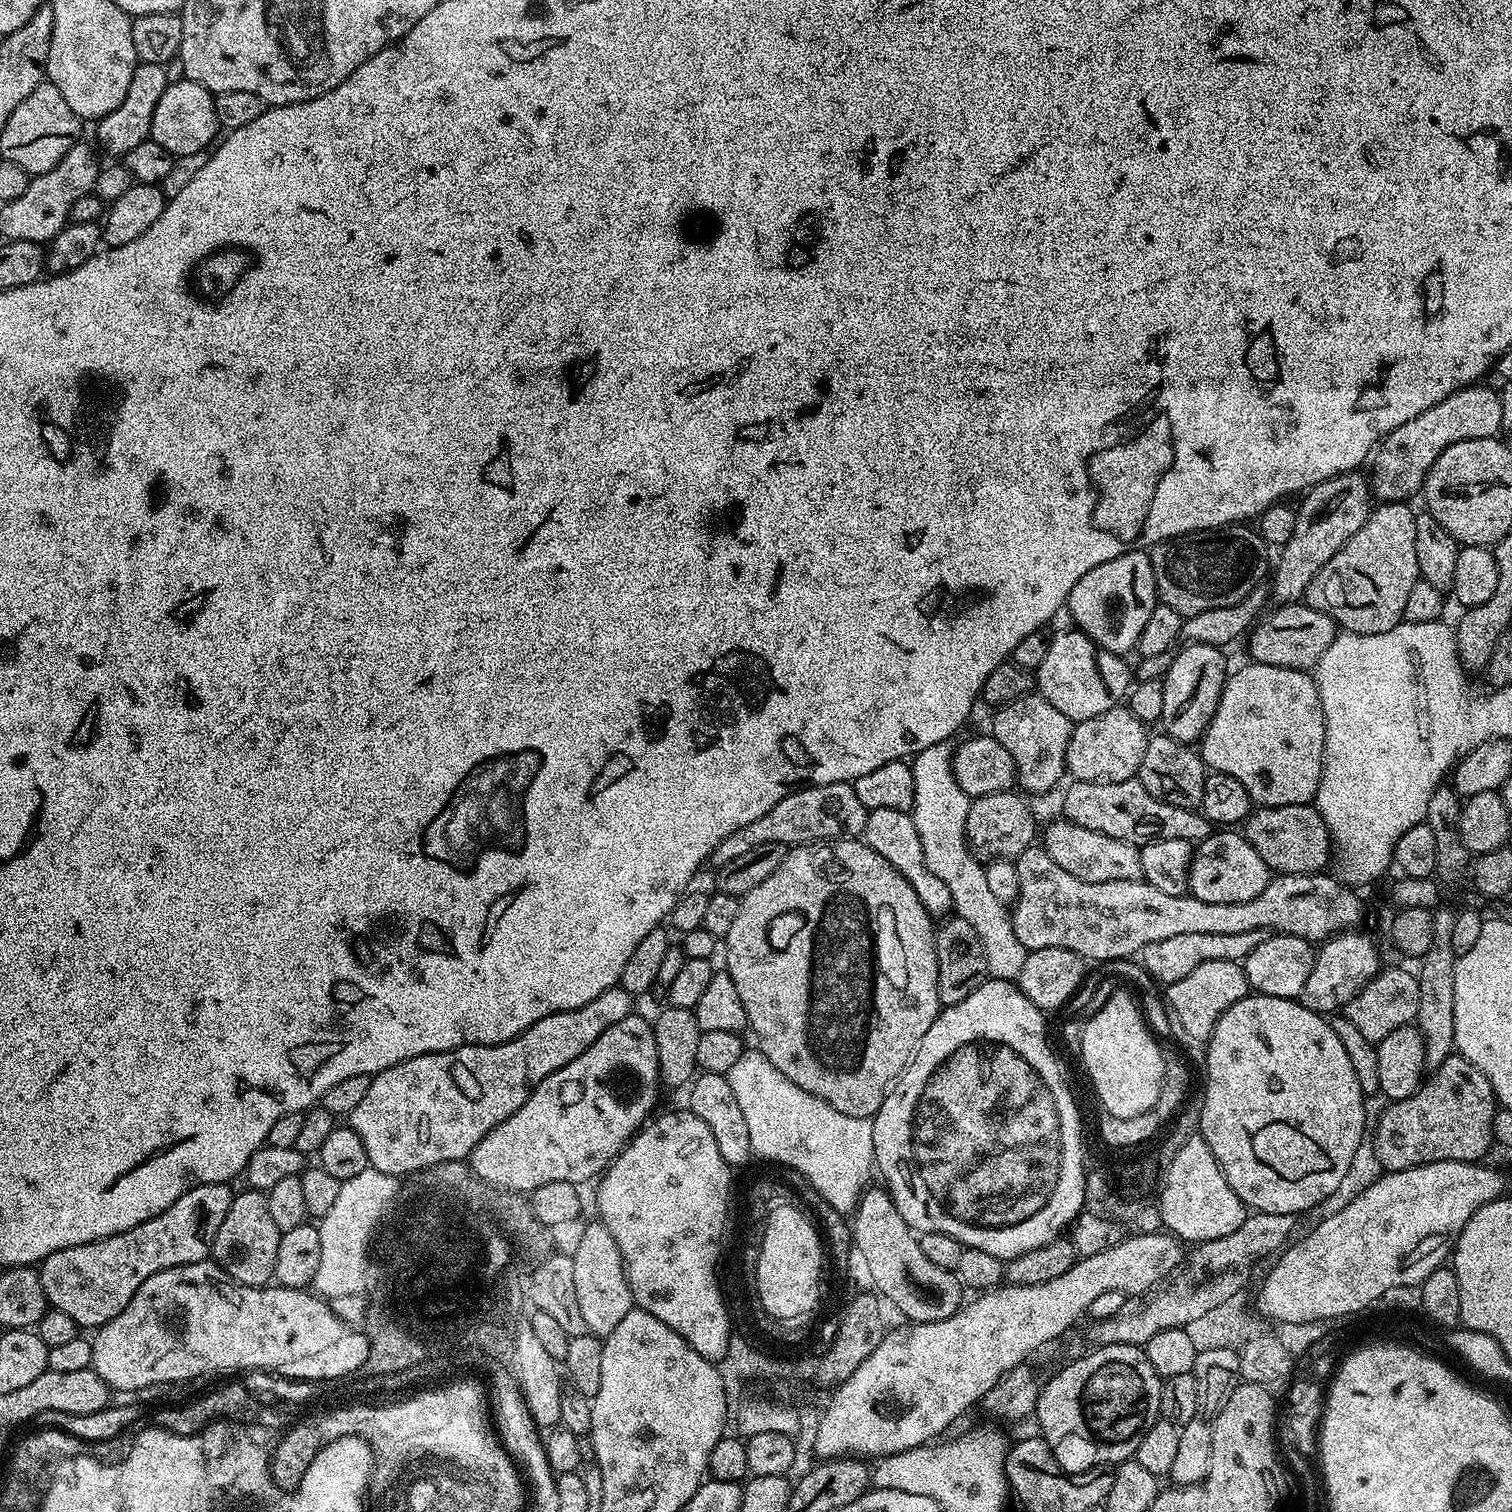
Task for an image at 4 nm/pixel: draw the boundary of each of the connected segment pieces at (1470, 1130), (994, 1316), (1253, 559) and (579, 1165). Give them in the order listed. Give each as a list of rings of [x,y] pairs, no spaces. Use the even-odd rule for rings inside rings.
[[[1459,1054],[1448,1056],[1446,1062],[1434,1069],[1431,1076],[1427,1082],[1421,1083],[1418,1091],[1410,1098],[1391,1101],[1376,1124],[1376,1156],[1384,1172],[1401,1172],[1414,1166],[1447,1160],[1480,1162],[1487,1157],[1484,1155],[1488,1147],[1493,1147],[1492,1127],[1498,1101],[1490,1078],[1486,1078],[1478,1066]]]
[[[1163,1231],[1145,1236],[1131,1235],[1125,1235],[1118,1246],[1110,1246],[1110,1250],[1098,1250],[1098,1254],[1077,1259],[1076,1264],[1066,1270],[1066,1274],[1050,1278],[1050,1282],[1038,1285],[1005,1282],[998,1288],[981,1291],[977,1300],[969,1299],[953,1316],[942,1318],[942,1322],[904,1322],[901,1328],[893,1332],[892,1329],[885,1331],[877,1349],[858,1366],[850,1378],[838,1384],[832,1401],[828,1400],[826,1407],[819,1413],[820,1421],[816,1424],[817,1457],[832,1460],[835,1456],[893,1456],[943,1437],[943,1432],[963,1412],[970,1411],[975,1404],[977,1407],[985,1394],[1007,1372],[1014,1370],[1018,1362],[1038,1350],[1042,1342],[1050,1342],[1050,1338],[1058,1338],[1058,1334],[1077,1327],[1081,1323],[1080,1315],[1083,1312],[1085,1315],[1091,1309],[1094,1298],[1110,1294],[1110,1290],[1118,1290],[1125,1298],[1140,1296],[1165,1283],[1185,1263],[1185,1245],[1177,1237]]]
[[[1243,523],[1230,524],[1207,532],[1187,532],[1185,536],[1153,544],[1150,555],[1159,603],[1187,618],[1202,614],[1202,610],[1234,606],[1261,587],[1270,572],[1270,548],[1259,531],[1250,527]]]
[[[633,1014],[622,1018],[622,1022],[614,1022],[595,1039],[585,1052],[584,1049],[577,1051],[569,1064],[546,1077],[517,1112],[510,1114],[506,1122],[494,1126],[494,1130],[474,1146],[470,1167],[479,1180],[521,1194],[530,1194],[538,1186],[546,1186],[546,1182],[584,1186],[587,1180],[595,1181],[603,1173],[653,1115],[652,1107],[662,1089],[662,1081],[652,1024],[639,1014]]]

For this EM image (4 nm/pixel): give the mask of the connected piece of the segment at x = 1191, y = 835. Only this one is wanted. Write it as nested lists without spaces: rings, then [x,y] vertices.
[[[1138,778],[1126,782],[1077,780],[1069,785],[1064,792],[1063,819],[1078,826],[1086,826],[1086,830],[1098,830],[1098,834],[1110,834],[1110,838],[1118,838],[1122,842],[1137,846],[1166,838],[1199,842],[1211,836],[1214,831],[1203,812],[1194,808],[1170,806],[1170,802],[1154,798],[1154,794],[1150,794],[1150,790],[1146,790]]]

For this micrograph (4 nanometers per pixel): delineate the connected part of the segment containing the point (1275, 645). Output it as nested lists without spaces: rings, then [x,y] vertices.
[[[1289,602],[1273,607],[1273,612],[1261,615],[1247,633],[1249,661],[1279,668],[1315,669],[1326,654],[1326,646],[1334,642],[1338,631],[1336,621],[1326,614],[1309,608],[1304,602]]]

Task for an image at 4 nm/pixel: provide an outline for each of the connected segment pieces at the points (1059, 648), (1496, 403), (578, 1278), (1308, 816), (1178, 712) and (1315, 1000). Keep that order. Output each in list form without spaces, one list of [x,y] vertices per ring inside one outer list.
[[[1071,631],[1060,632],[1049,639],[1046,658],[1042,658],[1042,666],[1034,669],[1034,675],[1038,695],[1046,698],[1046,702],[1050,702],[1050,706],[1055,706],[1060,713],[1066,714],[1068,720],[1079,722],[1098,718],[1114,707],[1112,696],[1120,692],[1120,676],[1131,681],[1134,672],[1131,667],[1124,665],[1125,657],[1120,654],[1108,654],[1103,657],[1103,672],[1100,669],[1100,660],[1096,657],[1098,649],[1093,640],[1085,632]]]
[[[1477,382],[1450,394],[1445,400],[1438,402],[1438,406],[1422,410],[1418,418],[1402,422],[1398,430],[1384,437],[1375,449],[1374,459],[1371,461],[1373,464],[1372,472],[1370,471],[1370,491],[1377,501],[1411,501],[1411,496],[1415,492],[1417,495],[1423,489],[1427,472],[1448,446],[1465,442],[1466,439],[1495,437],[1504,428],[1504,402],[1501,393],[1492,388],[1483,388],[1484,386],[1483,383]]]
[[[593,1222],[581,1230],[580,1241],[570,1255],[574,1262],[574,1295],[578,1297],[578,1311],[582,1313],[581,1325],[593,1336],[609,1336],[634,1307],[618,1242],[614,1242],[614,1234],[610,1234],[604,1224]]]
[[[1291,804],[1273,808],[1257,807],[1242,825],[1242,834],[1262,854],[1262,862],[1273,873],[1310,874],[1324,872],[1328,859],[1333,859],[1334,845],[1322,814],[1312,804]]]
[[[1191,642],[1185,643],[1183,647],[1173,655],[1172,664],[1162,677],[1162,714],[1158,724],[1164,727],[1161,728],[1163,735],[1183,744],[1195,745],[1214,718],[1214,710],[1218,710],[1230,668],[1224,665],[1225,653],[1219,648]]]
[[[1364,930],[1337,932],[1319,945],[1314,970],[1310,970],[1310,978],[1306,978],[1306,986],[1302,986],[1298,997],[1299,1007],[1308,1008],[1313,1014],[1339,1013],[1381,967],[1380,952]]]

